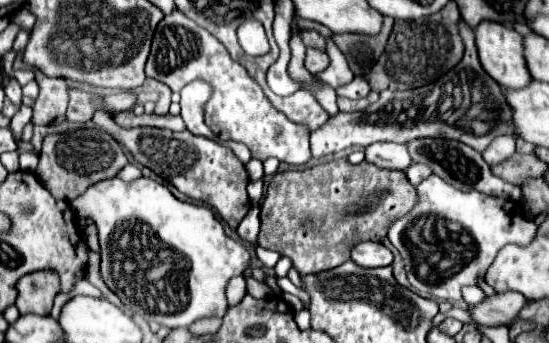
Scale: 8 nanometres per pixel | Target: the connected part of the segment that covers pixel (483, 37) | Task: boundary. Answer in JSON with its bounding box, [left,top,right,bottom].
[474,20,530,88]

